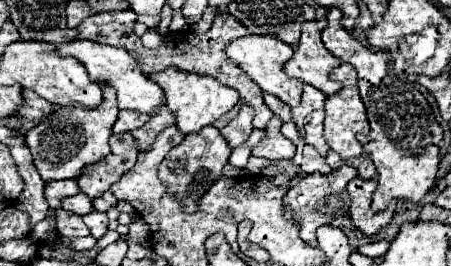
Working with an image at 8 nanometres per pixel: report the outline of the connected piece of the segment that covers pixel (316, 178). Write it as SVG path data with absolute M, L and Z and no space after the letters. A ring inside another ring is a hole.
M344 164L344 166L340 166L340 170L334 170L328 176L322 176L322 174L304 176L288 190L288 194L284 196L284 208L288 208L292 212L292 220L294 220L294 224L300 226L300 238L304 242L308 242L310 246L316 246L316 230L324 224L330 224L332 220L340 218L344 214L344 208L348 212L350 198L346 194L346 184L356 174L358 172L352 166Z

